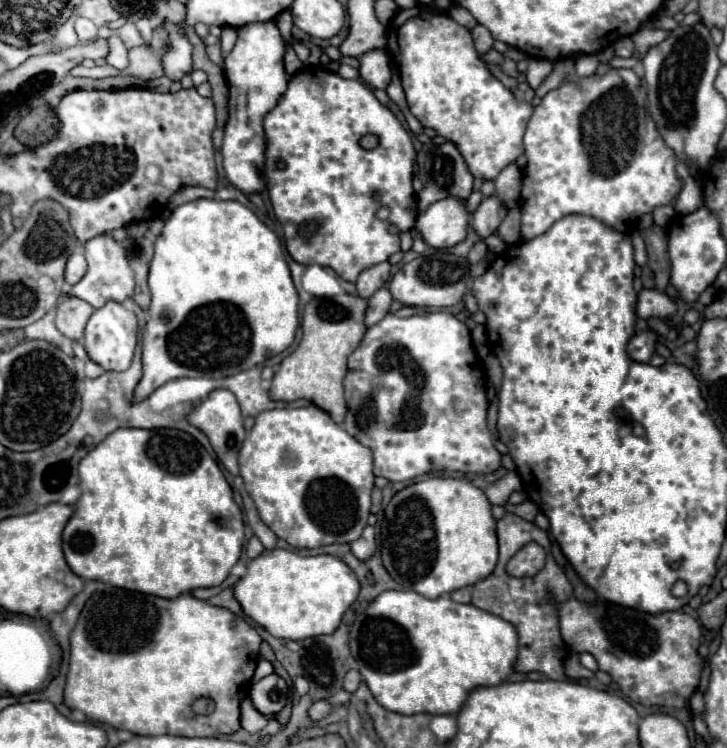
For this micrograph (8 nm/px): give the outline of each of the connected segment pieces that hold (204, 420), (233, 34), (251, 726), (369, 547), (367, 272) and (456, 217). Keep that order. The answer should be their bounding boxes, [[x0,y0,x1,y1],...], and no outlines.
[[187,390,245,476],[221,26,237,56],[241,706,269,732],[351,526,375,560],[355,262,391,298],[415,198,467,248]]

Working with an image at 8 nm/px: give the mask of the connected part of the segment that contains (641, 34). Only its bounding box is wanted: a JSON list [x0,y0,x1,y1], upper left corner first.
[633,28,671,54]

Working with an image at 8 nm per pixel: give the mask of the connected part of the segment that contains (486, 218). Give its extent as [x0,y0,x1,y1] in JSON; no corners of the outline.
[471,196,505,238]

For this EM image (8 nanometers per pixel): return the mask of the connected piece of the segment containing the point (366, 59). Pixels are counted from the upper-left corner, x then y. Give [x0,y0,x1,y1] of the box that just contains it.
[359,50,391,90]

